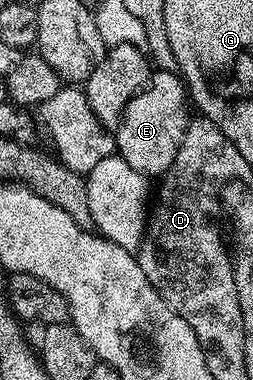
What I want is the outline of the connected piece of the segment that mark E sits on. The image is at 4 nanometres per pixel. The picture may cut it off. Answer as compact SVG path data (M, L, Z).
M155 70L146 86L133 95L116 128L116 151L132 169L147 177L161 177L176 161L176 153L184 141L188 122L186 84L174 71Z

